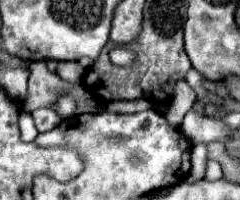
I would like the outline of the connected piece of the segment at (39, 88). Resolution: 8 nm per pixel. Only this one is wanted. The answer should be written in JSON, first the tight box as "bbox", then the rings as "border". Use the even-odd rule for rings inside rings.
{"bbox":[23,62,83,112],"border":[[[31,62],[31,76],[29,76],[29,92],[23,100],[23,110],[33,112],[35,108],[55,106],[59,100],[59,88],[77,88],[83,84],[71,84],[59,78],[55,72],[49,72],[45,62]]]}

